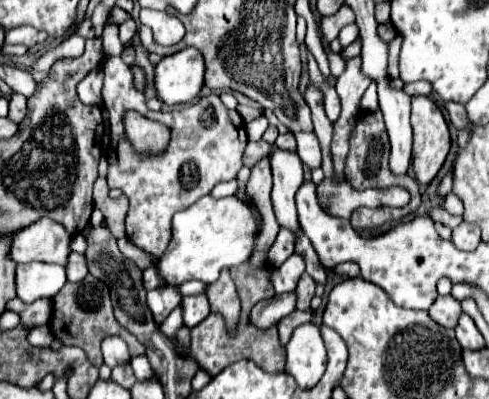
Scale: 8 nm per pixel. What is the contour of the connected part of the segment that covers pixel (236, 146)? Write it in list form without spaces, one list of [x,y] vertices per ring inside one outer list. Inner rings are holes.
[[[105,57],[103,73],[103,105],[109,111],[110,131],[107,183],[111,189],[121,189],[129,199],[129,213],[125,221],[129,241],[159,259],[171,241],[173,215],[191,207],[197,199],[209,195],[217,183],[235,179],[237,171],[241,169],[243,149],[247,145],[245,123],[235,111],[229,111],[215,93],[201,97],[195,105],[183,109],[181,113],[155,113],[147,107],[145,95],[139,95],[135,87],[117,85],[117,57]],[[127,109],[135,109],[141,115],[161,121],[171,129],[171,143],[165,155],[145,159],[131,151],[121,121]]]

